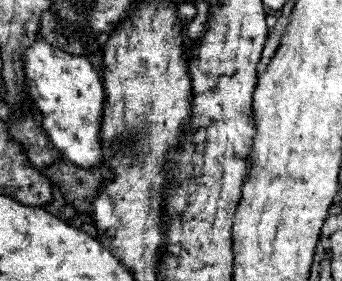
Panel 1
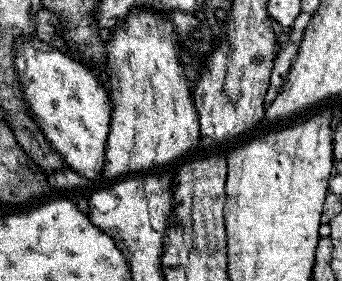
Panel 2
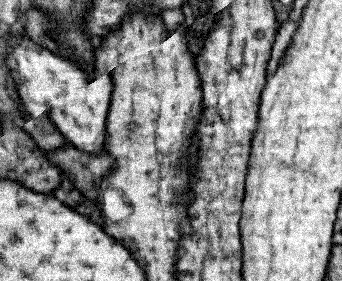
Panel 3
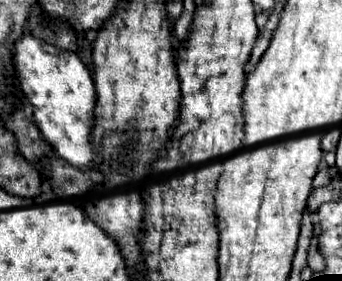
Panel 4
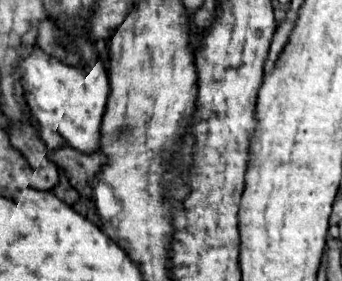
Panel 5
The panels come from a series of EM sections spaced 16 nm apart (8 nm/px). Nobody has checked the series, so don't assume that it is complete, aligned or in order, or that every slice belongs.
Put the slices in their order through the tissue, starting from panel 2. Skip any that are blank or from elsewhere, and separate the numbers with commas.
2, 3, 5, 1, 4

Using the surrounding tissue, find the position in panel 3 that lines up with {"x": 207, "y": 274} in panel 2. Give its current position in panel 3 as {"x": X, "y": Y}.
{"x": 221, "y": 277}

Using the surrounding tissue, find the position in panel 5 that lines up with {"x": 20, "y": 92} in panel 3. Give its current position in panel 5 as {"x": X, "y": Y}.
{"x": 28, "y": 99}

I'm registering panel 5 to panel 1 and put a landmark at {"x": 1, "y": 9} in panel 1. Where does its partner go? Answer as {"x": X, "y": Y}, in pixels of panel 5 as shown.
{"x": 0, "y": 21}

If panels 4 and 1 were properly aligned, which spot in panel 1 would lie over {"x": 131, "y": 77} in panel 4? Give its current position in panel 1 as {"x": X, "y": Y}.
{"x": 140, "y": 75}

